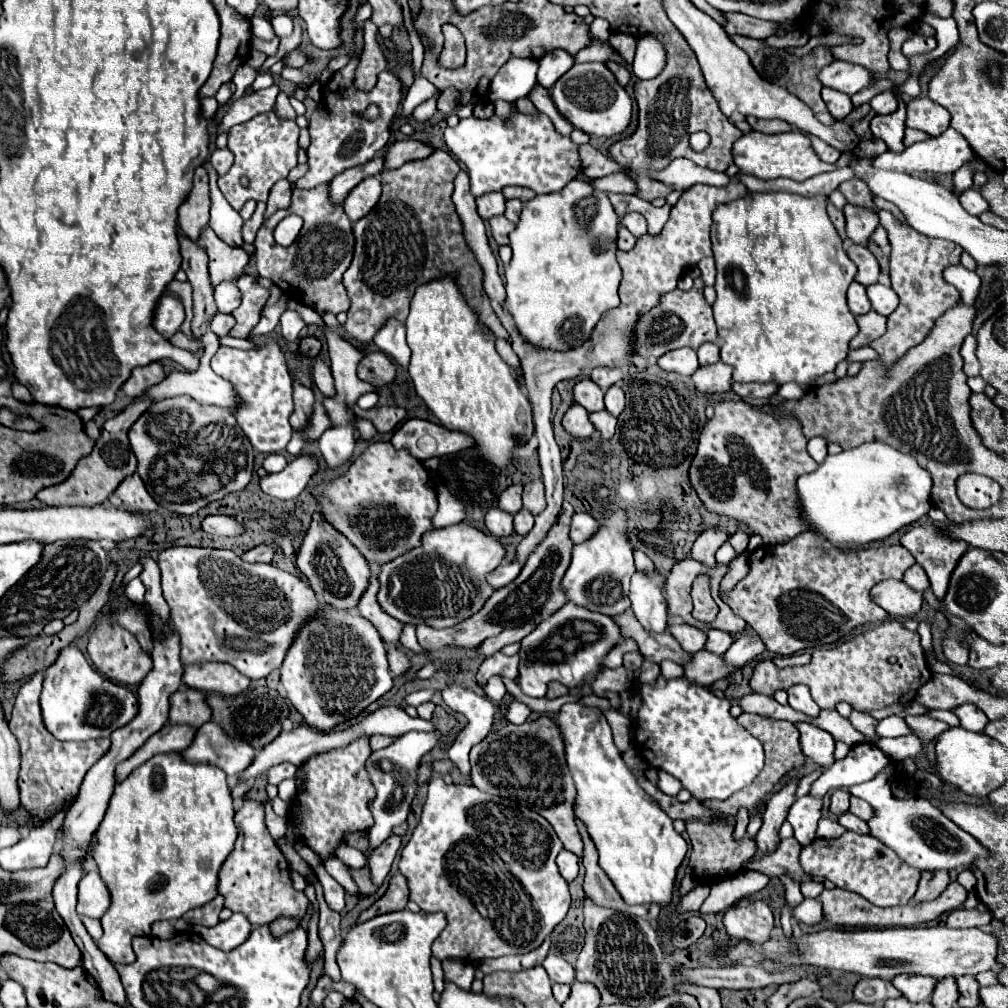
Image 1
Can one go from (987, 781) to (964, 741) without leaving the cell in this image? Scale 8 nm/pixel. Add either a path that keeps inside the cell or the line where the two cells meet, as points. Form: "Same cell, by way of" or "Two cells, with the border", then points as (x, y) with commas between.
Same cell, by way of (977, 781)

